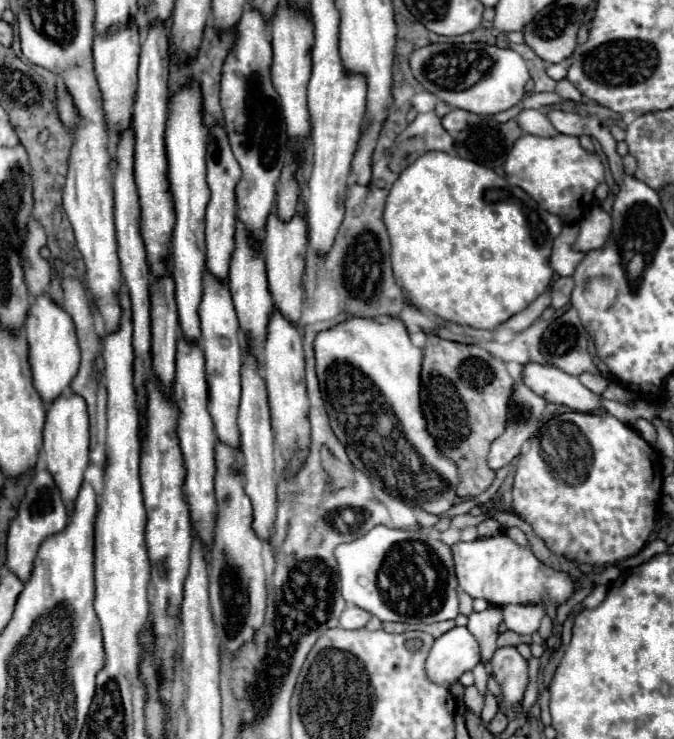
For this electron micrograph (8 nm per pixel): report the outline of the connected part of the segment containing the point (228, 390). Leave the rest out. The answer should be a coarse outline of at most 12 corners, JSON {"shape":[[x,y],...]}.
{"shape":[[204,275],[208,411],[240,447],[240,327],[230,287]]}

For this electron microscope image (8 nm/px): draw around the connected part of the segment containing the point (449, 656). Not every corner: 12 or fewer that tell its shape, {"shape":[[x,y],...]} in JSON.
{"shape":[[454,627],[426,659],[432,683],[450,687],[478,663],[474,635]]}

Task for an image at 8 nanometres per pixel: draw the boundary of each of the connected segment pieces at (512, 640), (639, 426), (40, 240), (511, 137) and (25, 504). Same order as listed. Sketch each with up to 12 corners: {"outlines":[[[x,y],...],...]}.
{"outlines":[[[514,631],[498,635],[498,647],[510,647],[518,643],[532,643],[528,635]],[[644,419],[636,421],[638,431],[650,445],[656,443],[656,429]],[[30,221],[22,267],[32,299],[50,283],[44,229]],[[490,117],[458,133],[460,157],[496,169],[522,129]],[[38,469],[8,529],[6,567],[22,581],[40,543],[66,527],[54,477]]]}

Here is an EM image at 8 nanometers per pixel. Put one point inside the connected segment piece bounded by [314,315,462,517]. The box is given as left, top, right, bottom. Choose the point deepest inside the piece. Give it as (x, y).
(369, 372)

